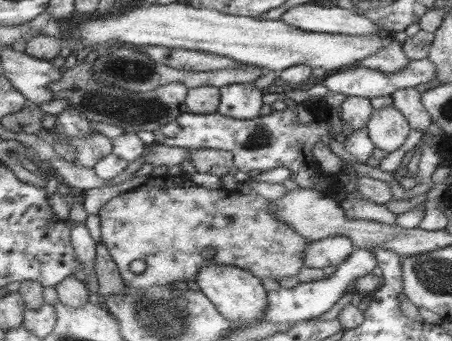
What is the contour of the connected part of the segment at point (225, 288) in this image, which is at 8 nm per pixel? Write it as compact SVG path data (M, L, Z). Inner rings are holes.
M207 260L207 265L197 269L194 281L197 283L200 291L213 305L217 311L229 319L237 322L237 325L253 325L259 322L259 317L265 311L265 299L267 299L267 290L261 285L261 281L249 271L241 267L221 265Z

